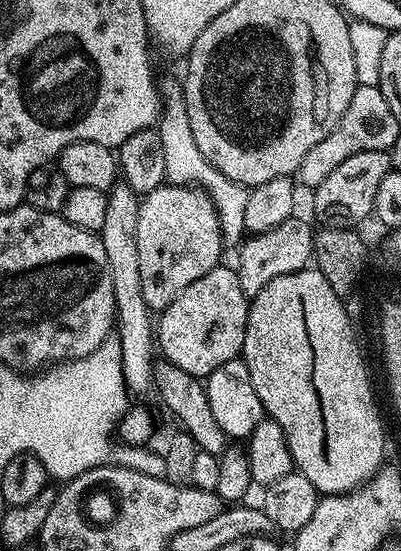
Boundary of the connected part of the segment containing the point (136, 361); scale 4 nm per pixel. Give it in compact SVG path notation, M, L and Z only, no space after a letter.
M116 184L107 191L107 196L106 216L98 233L102 248L106 248L110 280L114 284L114 334L120 340L122 372L128 389L133 395L144 394L154 386L152 367L158 354L158 342L154 337L153 315L146 304L146 296L142 296L142 275L138 273L138 208L141 195L134 193L128 186Z

